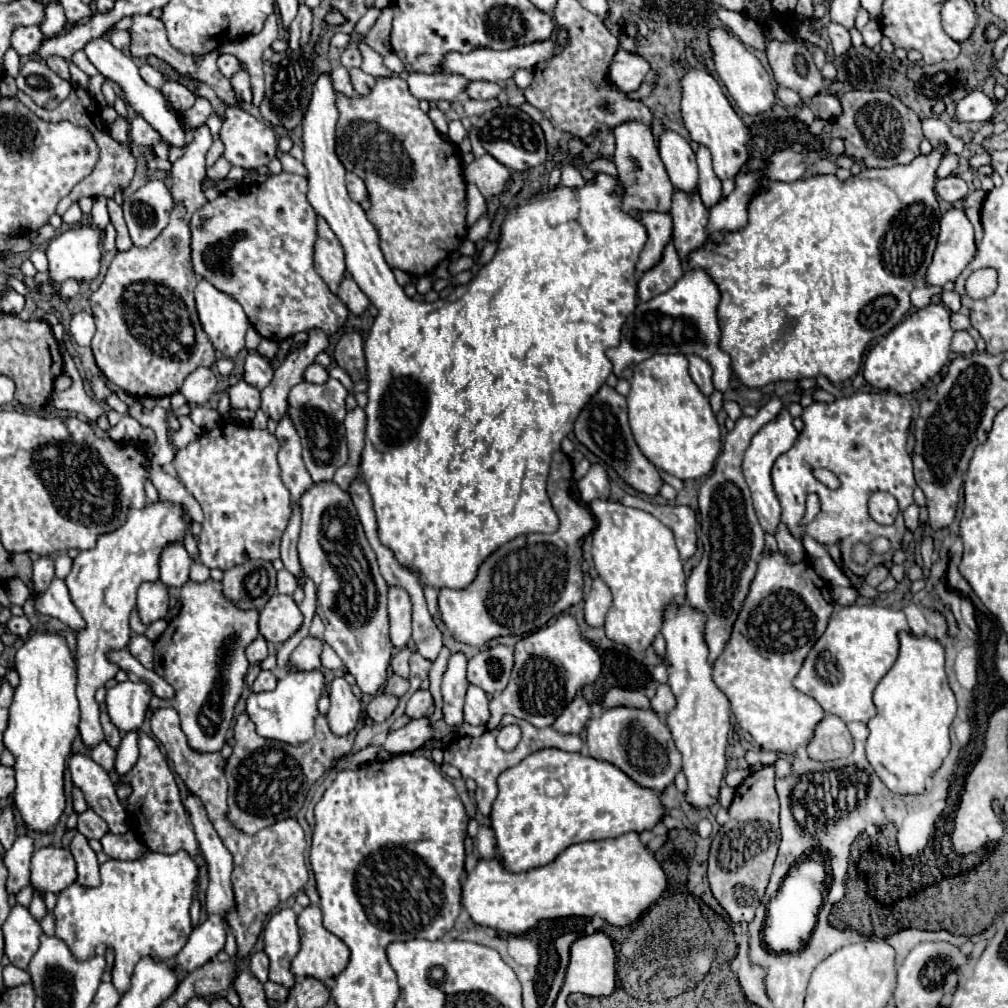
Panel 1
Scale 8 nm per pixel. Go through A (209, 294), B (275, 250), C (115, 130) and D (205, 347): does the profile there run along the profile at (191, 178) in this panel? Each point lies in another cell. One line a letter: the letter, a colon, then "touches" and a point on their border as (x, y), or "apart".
A: apart
B: touches (196, 210)
C: apart
D: touches (181, 214)

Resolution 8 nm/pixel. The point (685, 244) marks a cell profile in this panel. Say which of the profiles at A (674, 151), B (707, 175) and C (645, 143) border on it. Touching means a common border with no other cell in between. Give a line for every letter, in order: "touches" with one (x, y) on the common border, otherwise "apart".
A: touches (686, 191)
B: touches (702, 200)
C: touches (671, 200)

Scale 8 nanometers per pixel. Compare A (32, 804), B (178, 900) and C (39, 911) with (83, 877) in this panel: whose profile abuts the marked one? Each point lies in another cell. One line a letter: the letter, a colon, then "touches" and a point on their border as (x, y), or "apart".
A: apart
B: touches (91, 886)
C: apart

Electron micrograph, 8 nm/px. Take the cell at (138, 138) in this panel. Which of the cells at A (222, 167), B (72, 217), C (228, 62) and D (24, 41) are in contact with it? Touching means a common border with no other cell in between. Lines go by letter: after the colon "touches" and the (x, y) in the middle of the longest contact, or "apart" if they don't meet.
A: apart
B: apart
C: apart
D: apart

